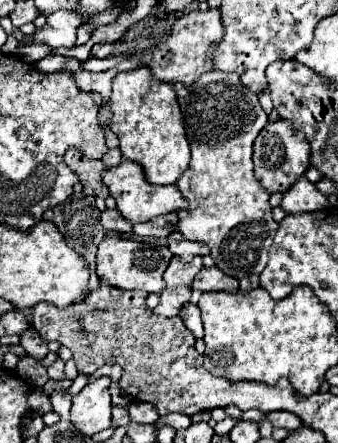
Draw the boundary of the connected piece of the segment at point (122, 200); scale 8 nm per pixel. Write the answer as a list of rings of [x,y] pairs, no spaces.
[[[123,160],[119,166],[107,168],[103,174],[103,182],[109,188],[109,194],[117,200],[117,210],[121,212],[121,216],[133,224],[149,222],[155,216],[177,212],[177,210],[181,210],[181,206],[185,206],[185,198],[181,198],[181,192],[177,190],[175,184],[171,184],[171,186],[149,184],[143,176],[141,166],[133,160]]]

